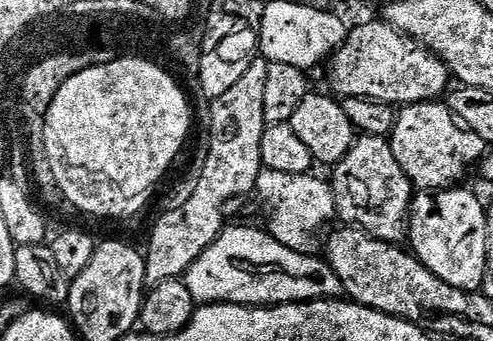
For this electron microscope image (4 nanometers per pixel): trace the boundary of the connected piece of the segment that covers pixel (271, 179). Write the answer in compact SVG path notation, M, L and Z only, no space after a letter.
M263 168L255 187L255 192L259 197L261 195L266 207L267 231L285 248L305 255L315 254L319 250L320 239L318 243L317 232L337 216L333 186L316 176L312 173L279 173Z

